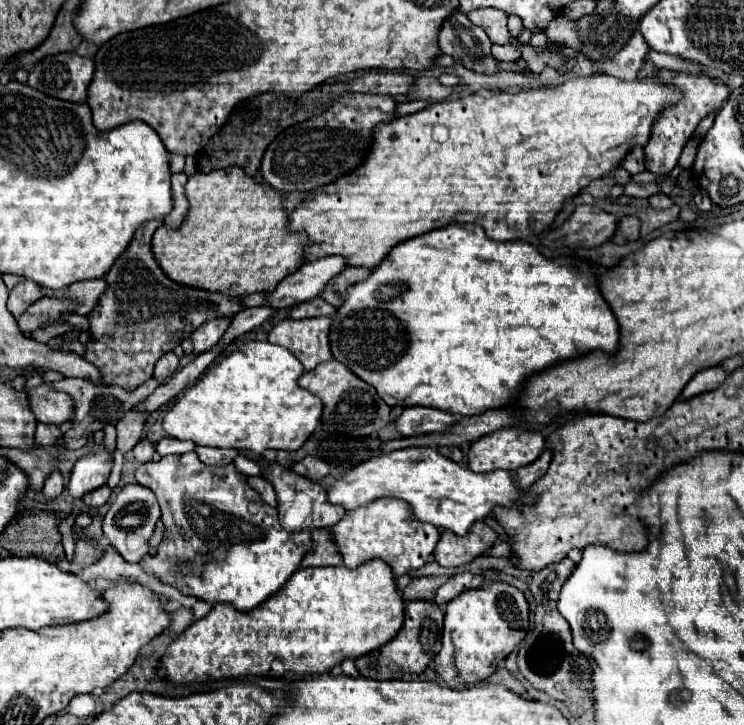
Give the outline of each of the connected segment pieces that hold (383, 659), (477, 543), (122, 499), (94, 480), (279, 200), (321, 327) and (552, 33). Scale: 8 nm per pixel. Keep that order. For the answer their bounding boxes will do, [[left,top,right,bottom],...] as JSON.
[[356,601,444,679],[434,521,498,567],[104,483,160,563],[68,451,112,499],[152,165,308,295],[268,319,332,371],[544,15,580,49]]

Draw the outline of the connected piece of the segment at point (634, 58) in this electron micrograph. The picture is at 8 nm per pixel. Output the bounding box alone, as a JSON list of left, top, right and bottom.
[598,31,648,79]

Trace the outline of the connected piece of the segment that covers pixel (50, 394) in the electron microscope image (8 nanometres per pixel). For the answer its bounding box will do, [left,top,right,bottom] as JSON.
[28,383,76,425]

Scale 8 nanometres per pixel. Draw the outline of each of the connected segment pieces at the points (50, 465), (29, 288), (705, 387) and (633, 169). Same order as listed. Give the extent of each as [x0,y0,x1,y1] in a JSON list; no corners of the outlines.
[[4,447,58,485],[8,279,42,317],[682,367,726,399],[622,149,646,175]]

